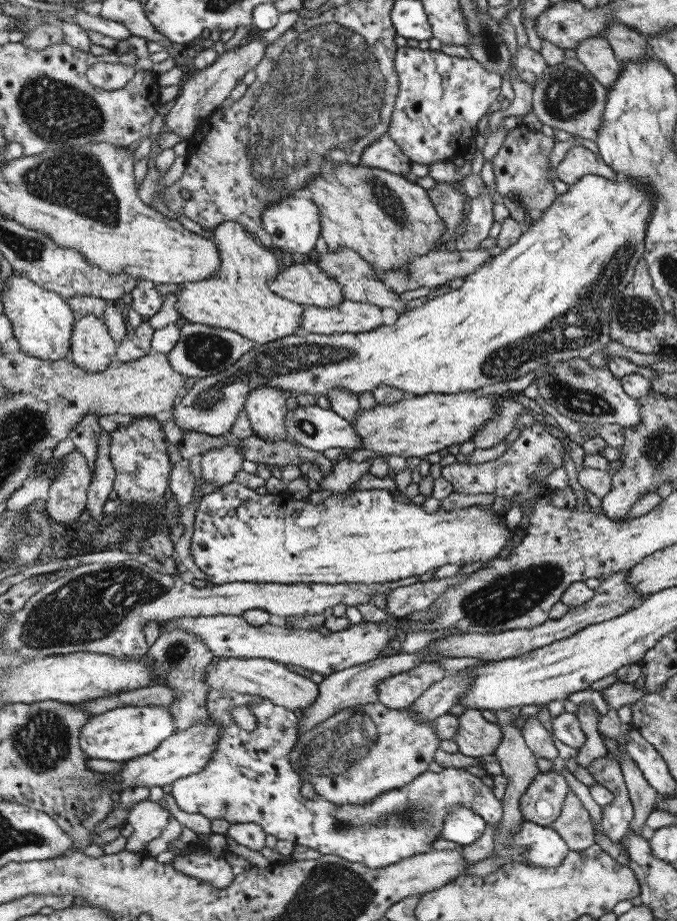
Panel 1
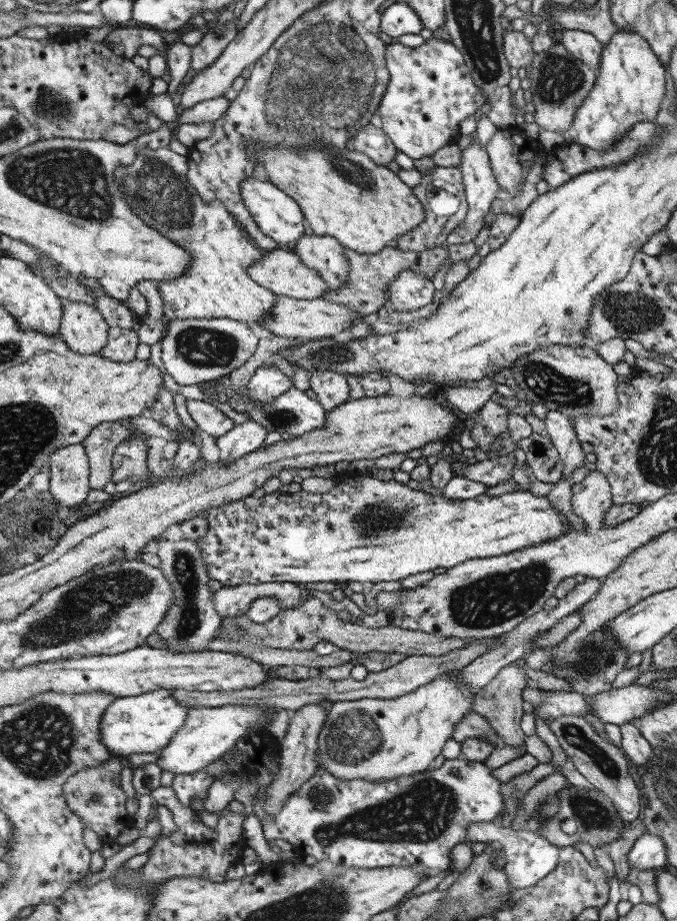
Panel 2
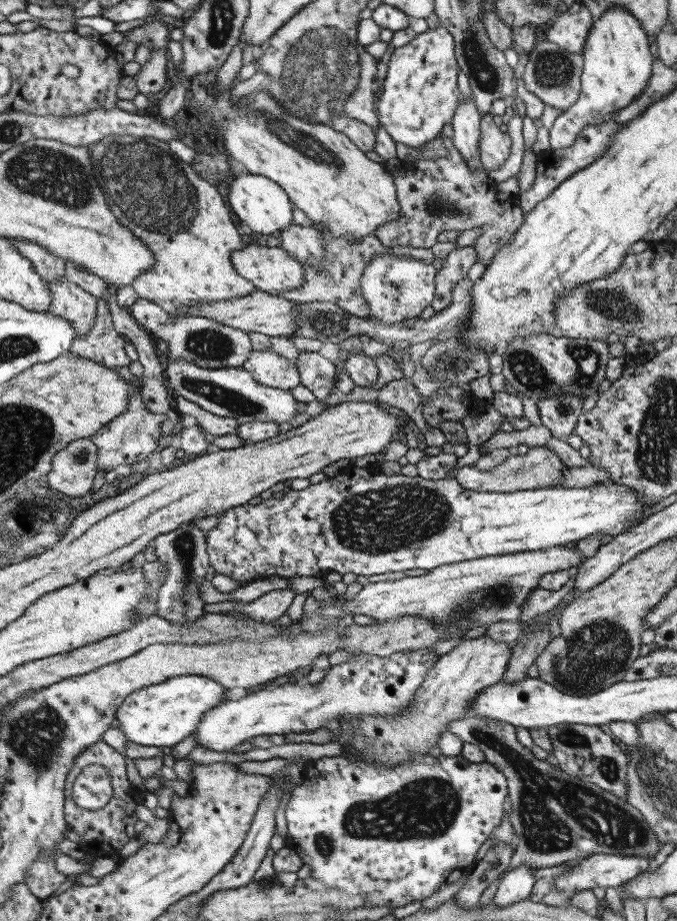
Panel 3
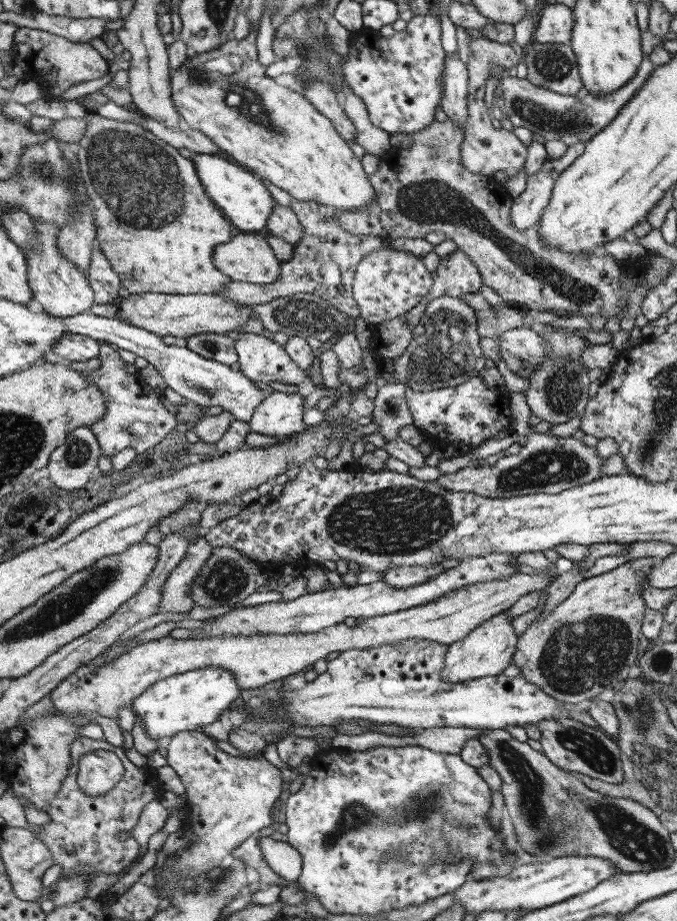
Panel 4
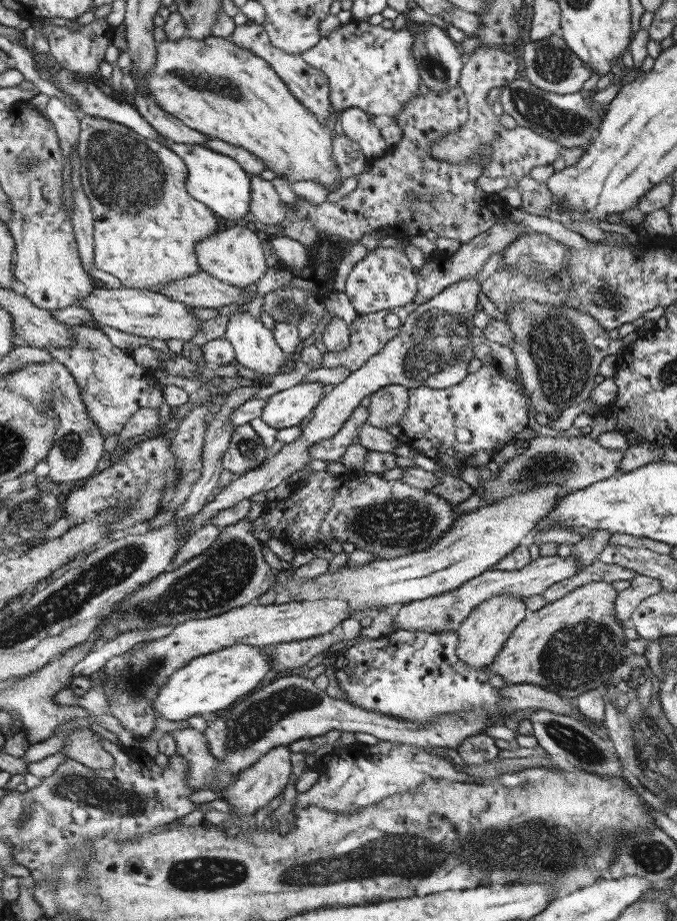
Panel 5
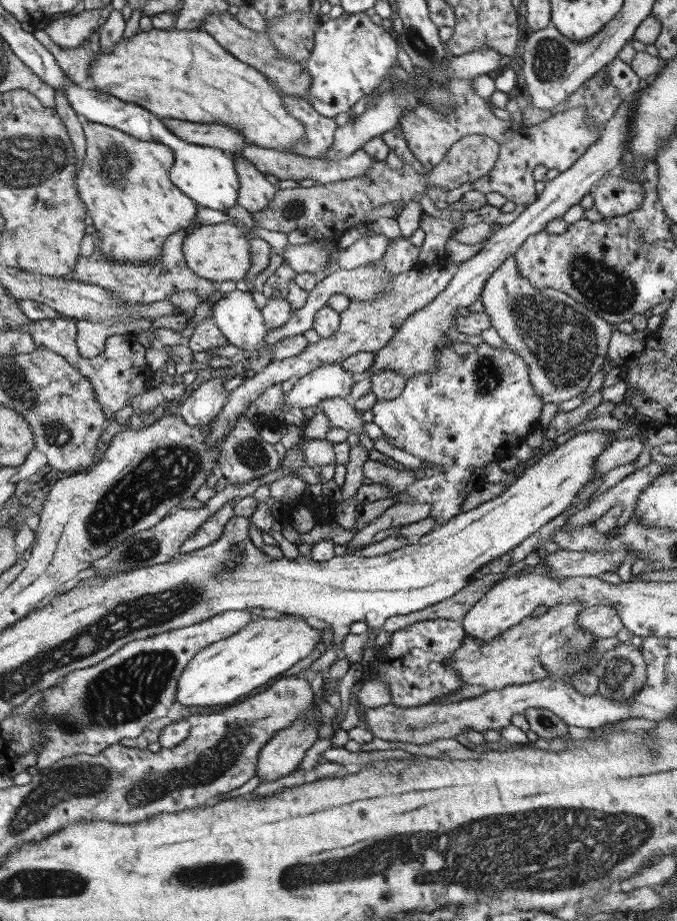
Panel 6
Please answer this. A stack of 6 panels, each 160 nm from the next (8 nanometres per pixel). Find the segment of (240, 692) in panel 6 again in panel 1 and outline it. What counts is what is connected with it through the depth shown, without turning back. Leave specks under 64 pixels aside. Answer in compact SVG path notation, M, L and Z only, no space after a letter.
M159 705L121 706L105 714L97 715L83 728L81 750L91 759L127 762L154 752L172 733L175 723L166 707Z

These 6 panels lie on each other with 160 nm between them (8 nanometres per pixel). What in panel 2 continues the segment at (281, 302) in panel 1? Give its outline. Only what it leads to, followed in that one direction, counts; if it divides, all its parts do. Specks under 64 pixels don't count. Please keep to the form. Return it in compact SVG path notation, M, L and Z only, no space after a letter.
M140 148L134 161L129 166L121 165L116 170L118 182L126 184L123 193L123 201L130 204L131 211L139 216L143 223L151 226L151 229L159 231L159 235L171 239L171 243L183 247L191 255L189 268L179 278L173 280L157 281L162 309L166 319L188 319L188 318L230 318L242 323L260 322L270 312L274 303L275 295L269 290L257 285L247 277L247 268L251 268L254 262L261 260L263 251L259 250L243 233L235 220L227 214L221 202L209 202L203 204L199 193L188 183L186 172L188 166L187 156L181 156L168 149L163 148Z

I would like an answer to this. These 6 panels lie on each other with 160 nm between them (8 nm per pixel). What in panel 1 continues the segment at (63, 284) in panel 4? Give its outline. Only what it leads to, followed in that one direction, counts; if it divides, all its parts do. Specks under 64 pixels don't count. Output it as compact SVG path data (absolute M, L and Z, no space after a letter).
M99 315L78 316L74 324L71 360L91 372L104 371L116 360L119 343Z

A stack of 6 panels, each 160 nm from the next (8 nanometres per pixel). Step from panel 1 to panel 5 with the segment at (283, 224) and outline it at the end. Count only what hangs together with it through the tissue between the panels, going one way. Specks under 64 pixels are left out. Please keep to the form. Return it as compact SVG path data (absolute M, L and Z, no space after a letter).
M165 141L164 146L178 154L179 158L182 158L182 161L186 163L185 187L187 194L201 202L220 221L233 221L237 224L242 224L243 218L249 214L249 174L229 156L209 150L203 145Z

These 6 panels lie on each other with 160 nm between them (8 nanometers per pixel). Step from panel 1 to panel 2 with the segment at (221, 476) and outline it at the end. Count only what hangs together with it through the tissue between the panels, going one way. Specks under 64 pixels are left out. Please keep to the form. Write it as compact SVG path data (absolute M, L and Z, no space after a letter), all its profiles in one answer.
M251 419L235 424L223 436L216 438L215 443L220 450L219 462L228 465L232 460L257 450L267 432L268 430Z

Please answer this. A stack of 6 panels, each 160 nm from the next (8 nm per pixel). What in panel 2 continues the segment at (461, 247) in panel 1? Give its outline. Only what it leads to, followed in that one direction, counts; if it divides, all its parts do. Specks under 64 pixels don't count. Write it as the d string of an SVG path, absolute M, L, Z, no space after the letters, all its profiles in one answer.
M477 137L467 147L460 150L460 162L458 169L462 176L462 183L465 193L465 203L467 212L463 223L450 233L447 234L445 245L457 245L467 244L473 242L480 229L485 225L485 216L489 212L491 203L499 190L499 185L496 183L495 177L493 176L486 149L481 148Z

